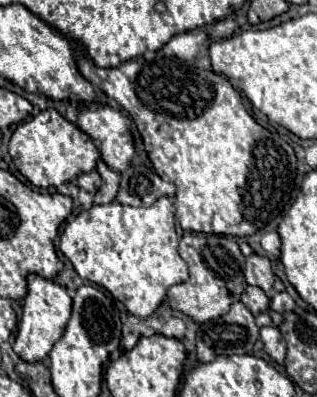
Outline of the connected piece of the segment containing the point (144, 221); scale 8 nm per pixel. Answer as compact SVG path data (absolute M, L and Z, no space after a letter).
M161 197L151 207L129 207L113 201L81 211L67 223L59 249L73 263L81 279L105 287L139 319L153 315L171 285L189 279L187 263L179 255L175 215L169 197Z

